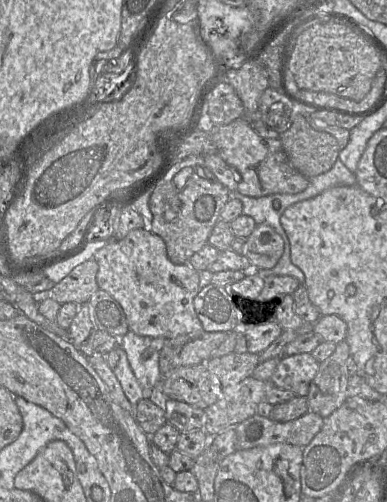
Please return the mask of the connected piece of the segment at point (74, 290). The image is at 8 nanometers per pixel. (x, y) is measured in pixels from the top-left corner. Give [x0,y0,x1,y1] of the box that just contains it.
[51,259,99,305]

